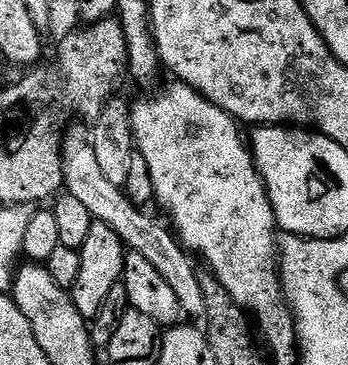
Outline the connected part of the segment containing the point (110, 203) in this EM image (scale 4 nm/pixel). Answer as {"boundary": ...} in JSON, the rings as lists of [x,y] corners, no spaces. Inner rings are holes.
{"boundary":[[[75,128],[66,133],[62,160],[65,173],[64,189],[68,194],[75,196],[75,200],[85,205],[87,212],[91,212],[94,222],[107,224],[107,228],[114,230],[132,253],[143,256],[143,260],[151,263],[155,272],[159,272],[159,276],[163,276],[163,280],[171,284],[175,296],[179,299],[182,315],[189,317],[190,314],[191,317],[197,318],[193,320],[204,319],[205,305],[203,304],[201,274],[193,267],[193,262],[189,259],[192,257],[181,245],[176,233],[166,223],[165,227],[159,219],[152,218],[151,215],[144,214],[141,210],[136,210],[133,207],[136,206],[134,199],[130,198],[122,187],[111,184],[111,180],[103,176],[98,161],[95,160],[95,149],[85,130],[83,132]]]}

